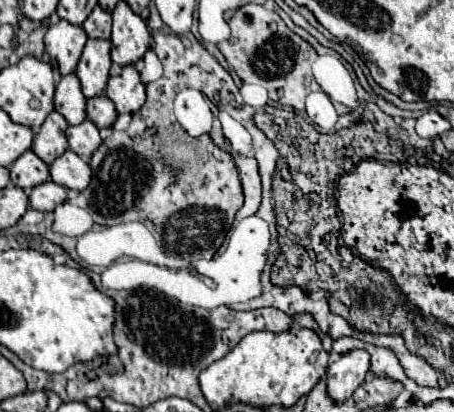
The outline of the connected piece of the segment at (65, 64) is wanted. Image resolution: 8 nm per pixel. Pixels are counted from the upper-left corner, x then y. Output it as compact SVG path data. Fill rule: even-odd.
M59 20L55 26L49 26L45 34L45 48L51 56L53 68L59 70L59 76L75 72L85 42L87 34L81 26L75 26L67 20Z

